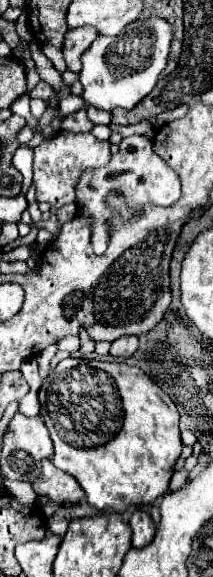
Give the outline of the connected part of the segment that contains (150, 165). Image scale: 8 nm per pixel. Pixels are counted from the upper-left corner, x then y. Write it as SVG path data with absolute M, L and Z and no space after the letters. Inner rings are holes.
M128 136L120 142L120 152L110 160L108 166L96 168L96 170L86 170L80 178L80 184L76 188L78 196L78 214L94 216L94 228L92 228L92 244L96 254L104 254L106 244L108 244L108 216L110 208L104 202L104 196L110 190L120 190L126 196L126 202L130 208L140 208L148 202L160 204L160 206L170 206L180 198L180 180L172 172L172 168L154 154L152 150L152 140L148 136Z

